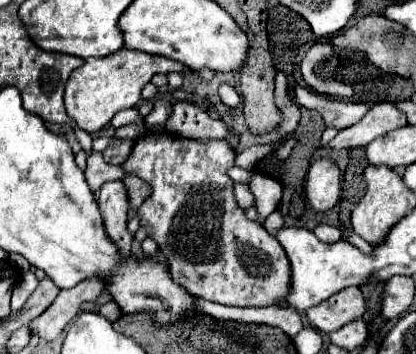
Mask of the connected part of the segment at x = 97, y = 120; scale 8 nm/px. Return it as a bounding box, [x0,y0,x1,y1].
[65,47,187,133]

